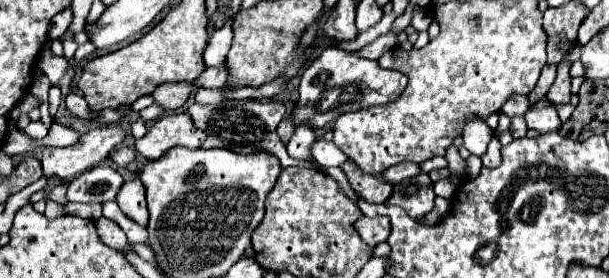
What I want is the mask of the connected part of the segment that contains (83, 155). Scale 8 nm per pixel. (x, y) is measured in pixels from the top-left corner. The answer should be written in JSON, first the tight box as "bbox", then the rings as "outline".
{"bbox":[41,124,125,178],"outline":[[[109,124],[95,130],[89,130],[79,136],[73,146],[67,148],[43,148],[41,162],[43,174],[47,178],[73,178],[91,170],[99,162],[103,162],[113,148],[117,148],[125,138],[125,130],[121,126]]]}

